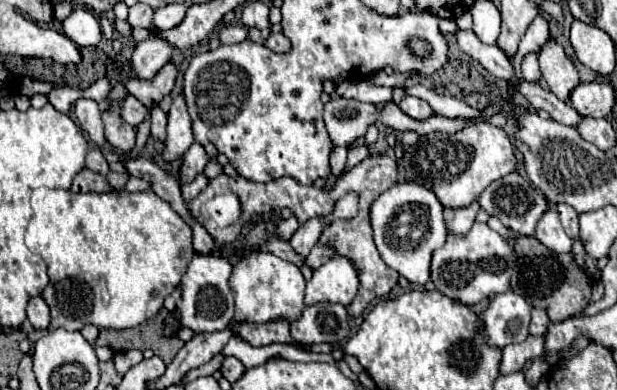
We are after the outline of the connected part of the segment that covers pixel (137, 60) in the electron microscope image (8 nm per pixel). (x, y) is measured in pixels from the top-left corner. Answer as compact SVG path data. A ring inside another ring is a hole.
M151 35L149 39L137 43L131 57L135 77L151 81L151 77L155 77L155 73L171 59L171 51L173 47L157 35Z

